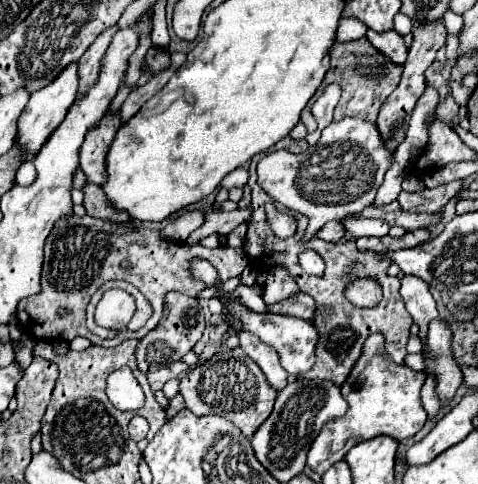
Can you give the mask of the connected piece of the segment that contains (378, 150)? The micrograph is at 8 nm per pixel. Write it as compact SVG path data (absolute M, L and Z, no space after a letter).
M345 118L329 124L319 142L303 154L291 154L287 150L265 154L257 164L257 182L277 204L309 218L309 230L303 238L311 240L323 224L367 208L375 200L377 188L391 164L393 152L385 148L377 126L363 118Z

